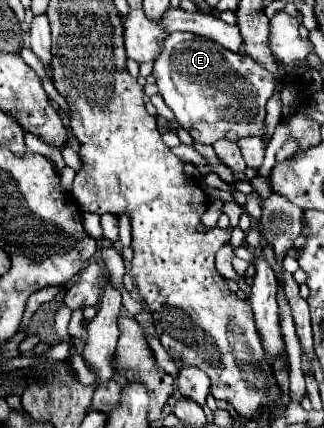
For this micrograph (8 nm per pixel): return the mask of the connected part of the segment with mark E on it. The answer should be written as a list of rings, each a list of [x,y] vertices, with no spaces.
[[[175,31],[165,39],[165,47],[153,67],[153,77],[157,79],[157,87],[159,87],[159,93],[165,101],[165,105],[173,111],[175,119],[181,123],[181,127],[185,131],[191,133],[191,137],[195,141],[215,143],[219,139],[229,139],[229,141],[237,143],[237,147],[241,149],[241,155],[243,155],[247,167],[251,167],[251,169],[261,167],[263,155],[265,155],[265,141],[263,141],[265,105],[275,91],[275,81],[269,75],[269,71],[265,71],[249,55],[245,57],[241,53],[227,51],[225,47],[219,47],[219,43],[215,43],[211,39],[203,39],[199,35]]]

